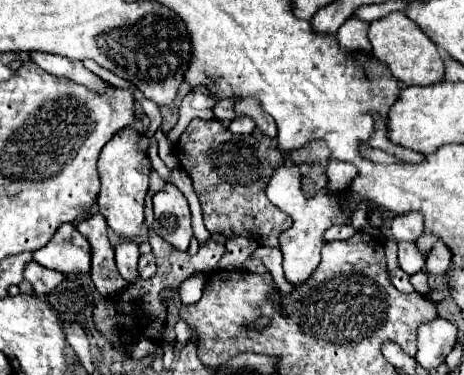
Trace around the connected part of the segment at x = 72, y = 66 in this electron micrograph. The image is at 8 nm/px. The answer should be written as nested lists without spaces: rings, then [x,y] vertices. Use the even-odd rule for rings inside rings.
[[[33,51],[31,61],[37,63],[47,73],[73,79],[73,81],[89,87],[95,93],[103,93],[107,89],[103,79],[93,75],[89,69],[85,69],[81,61],[73,61],[73,59],[67,59],[67,57],[61,57],[61,55],[51,55],[51,53],[41,53],[41,51]]]

